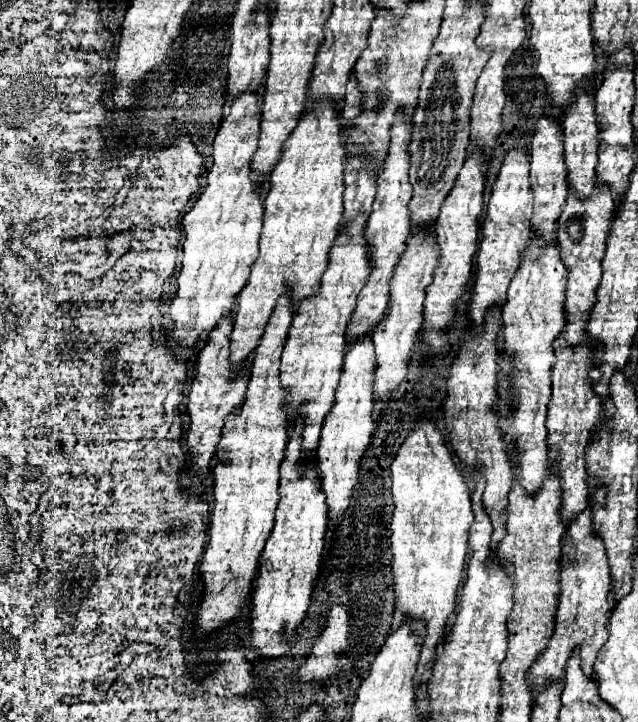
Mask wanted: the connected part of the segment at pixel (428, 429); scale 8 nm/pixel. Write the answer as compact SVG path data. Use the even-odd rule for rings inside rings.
M430 420L418 422L394 458L392 496L396 506L390 524L394 604L402 616L422 618L426 622L426 638L414 676L414 686L420 688L424 672L434 662L436 648L444 640L446 624L456 612L458 586L468 556L468 528L474 522L466 478L456 468L452 452Z

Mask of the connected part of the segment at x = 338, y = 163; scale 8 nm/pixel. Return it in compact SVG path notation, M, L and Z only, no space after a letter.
M322 102L316 110L308 110L292 136L284 144L284 156L276 164L270 174L270 192L264 200L264 228L260 236L260 256L252 266L250 280L246 288L238 294L238 310L234 312L234 328L230 334L230 362L232 362L232 376L238 374L238 368L246 362L246 358L258 348L264 328L276 308L276 298L284 292L290 294L290 304L296 306L318 294L318 286L322 282L322 274L328 266L328 254L338 234L338 226L342 222L342 192L344 192L344 148L342 148L342 126L338 110L334 102Z

